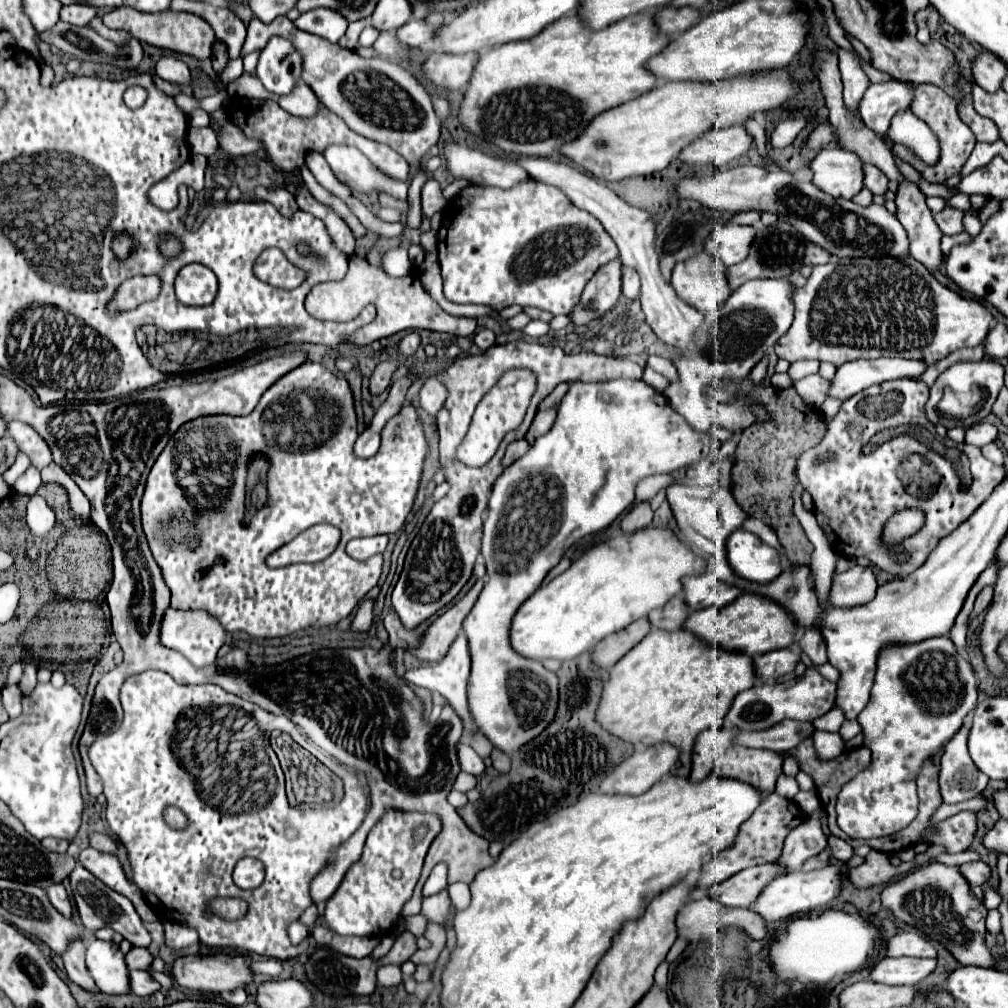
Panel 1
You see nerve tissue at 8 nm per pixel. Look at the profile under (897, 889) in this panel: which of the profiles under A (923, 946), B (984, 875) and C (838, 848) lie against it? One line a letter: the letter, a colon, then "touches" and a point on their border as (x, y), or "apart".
A: touches (926, 937)
B: touches (964, 876)
C: apart

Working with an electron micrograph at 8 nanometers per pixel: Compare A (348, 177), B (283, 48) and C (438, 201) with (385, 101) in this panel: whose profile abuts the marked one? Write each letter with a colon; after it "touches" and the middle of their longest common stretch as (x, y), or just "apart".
A: touches (407, 191)
B: touches (293, 45)
C: touches (420, 195)

